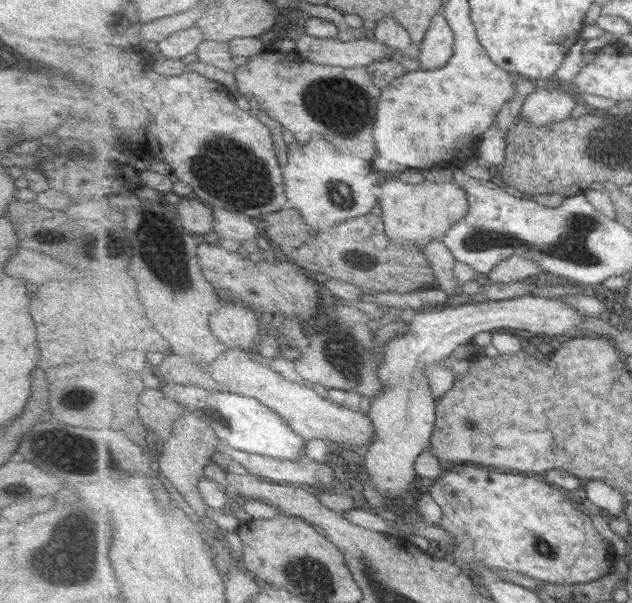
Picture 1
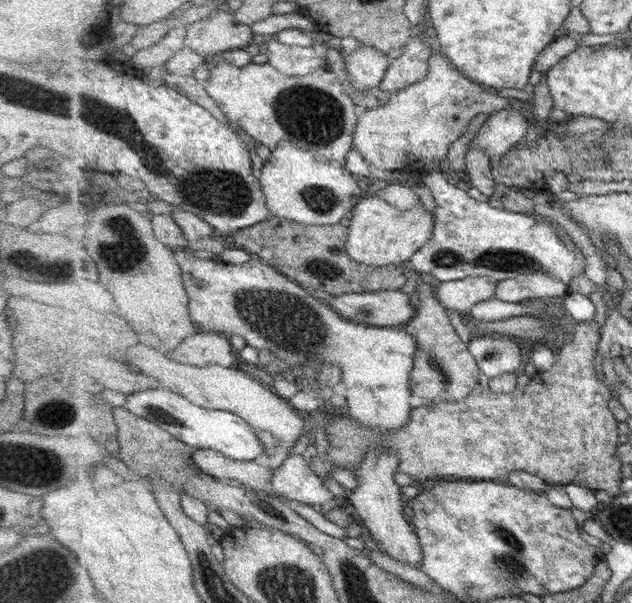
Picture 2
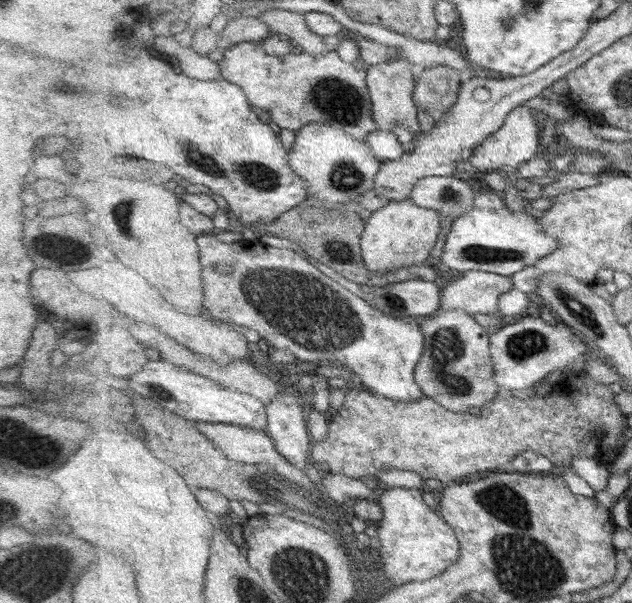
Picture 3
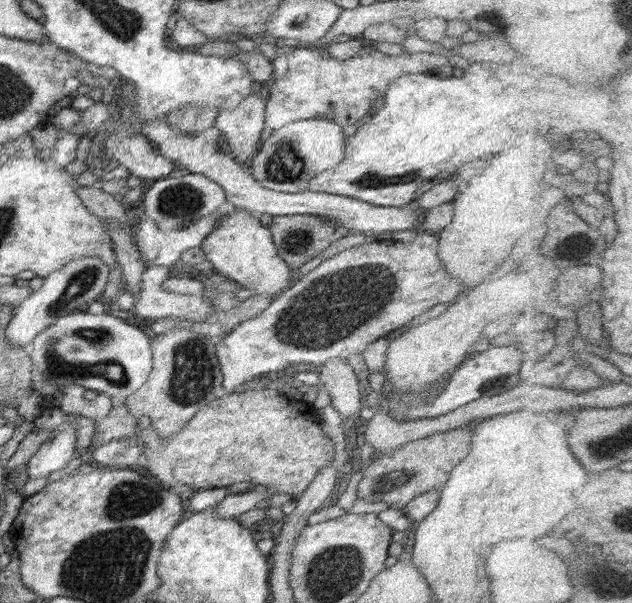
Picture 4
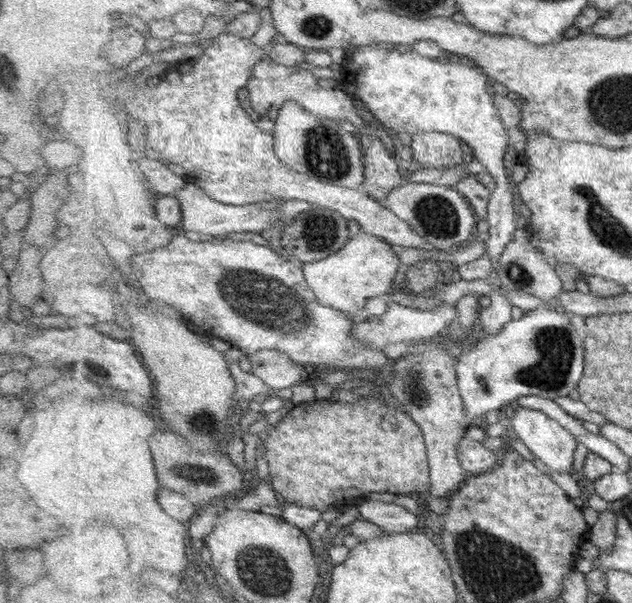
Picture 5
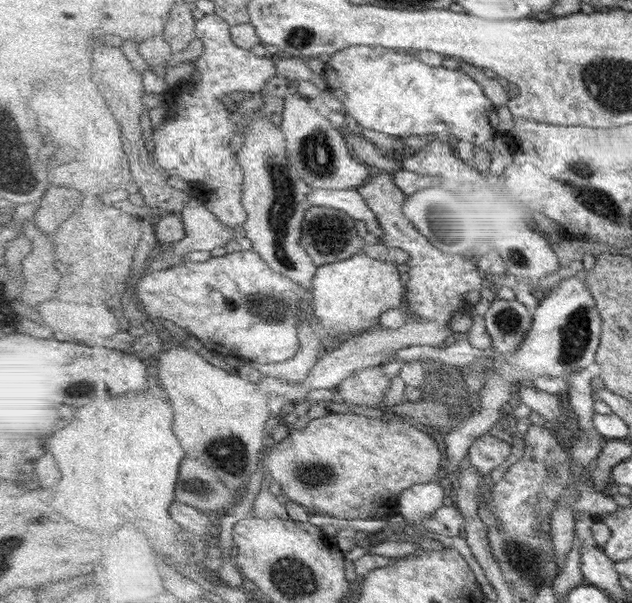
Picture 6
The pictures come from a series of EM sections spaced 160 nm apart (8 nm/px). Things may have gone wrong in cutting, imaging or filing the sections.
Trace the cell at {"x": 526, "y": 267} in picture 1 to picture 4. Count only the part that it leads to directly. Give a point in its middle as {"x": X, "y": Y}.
{"x": 153, "y": 303}

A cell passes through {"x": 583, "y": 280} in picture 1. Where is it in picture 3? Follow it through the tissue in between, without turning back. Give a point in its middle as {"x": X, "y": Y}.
{"x": 491, "y": 239}

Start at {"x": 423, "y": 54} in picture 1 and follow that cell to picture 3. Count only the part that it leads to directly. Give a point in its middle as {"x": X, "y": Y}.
{"x": 439, "y": 89}

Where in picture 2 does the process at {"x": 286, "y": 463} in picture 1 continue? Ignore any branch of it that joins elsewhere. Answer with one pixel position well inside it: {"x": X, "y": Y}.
{"x": 295, "y": 480}

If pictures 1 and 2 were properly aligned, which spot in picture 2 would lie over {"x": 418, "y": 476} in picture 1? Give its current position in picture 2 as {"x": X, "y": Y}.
{"x": 398, "y": 486}

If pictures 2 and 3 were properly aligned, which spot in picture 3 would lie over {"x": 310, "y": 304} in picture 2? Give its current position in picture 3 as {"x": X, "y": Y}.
{"x": 333, "y": 292}

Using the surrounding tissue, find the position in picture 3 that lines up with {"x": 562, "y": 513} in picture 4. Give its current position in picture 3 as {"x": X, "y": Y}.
{"x": 69, "y": 513}

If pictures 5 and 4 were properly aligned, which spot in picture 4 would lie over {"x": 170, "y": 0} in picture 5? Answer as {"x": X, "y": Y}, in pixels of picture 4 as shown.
{"x": 451, "y": 3}

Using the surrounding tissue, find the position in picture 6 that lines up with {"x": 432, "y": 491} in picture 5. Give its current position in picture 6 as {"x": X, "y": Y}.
{"x": 460, "y": 488}

